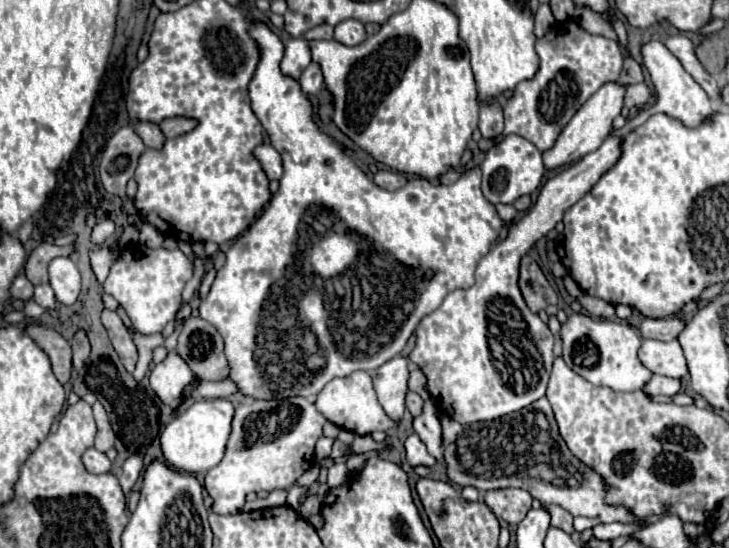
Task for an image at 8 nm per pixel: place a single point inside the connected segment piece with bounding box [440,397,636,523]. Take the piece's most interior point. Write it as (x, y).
(524, 449)

